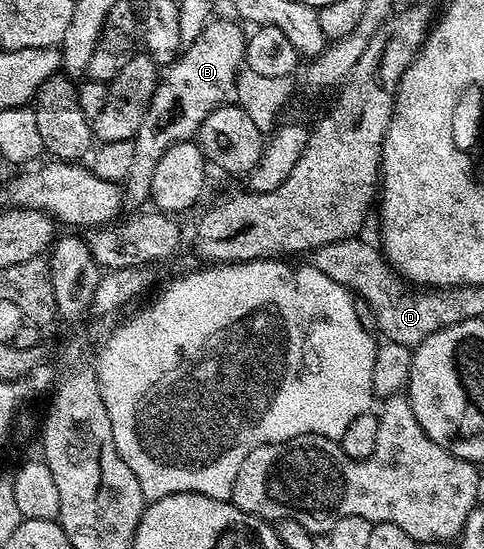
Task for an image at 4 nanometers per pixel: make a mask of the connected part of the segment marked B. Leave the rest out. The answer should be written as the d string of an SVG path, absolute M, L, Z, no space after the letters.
M212 18L211 22L205 25L205 29L201 29L201 37L197 37L197 41L186 44L179 57L166 68L165 74L160 78L157 89L153 93L153 101L149 101L149 113L145 113L145 121L141 121L141 129L137 129L135 134L133 166L129 168L129 177L125 181L125 199L128 204L143 202L146 204L150 200L153 172L157 169L157 161L165 157L165 149L194 140L199 134L199 127L205 121L205 117L209 117L209 113L215 107L224 106L234 92L235 76L244 66L243 54L247 35L242 31L244 28L234 18L231 19Z

